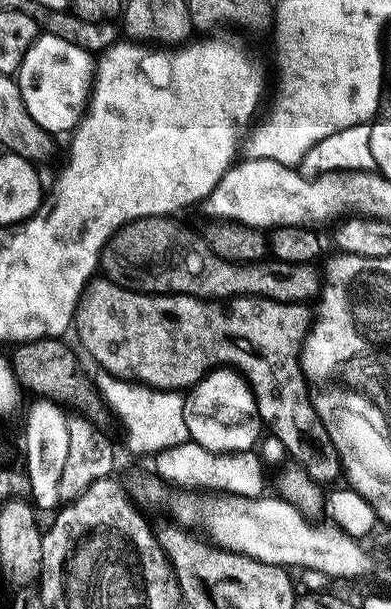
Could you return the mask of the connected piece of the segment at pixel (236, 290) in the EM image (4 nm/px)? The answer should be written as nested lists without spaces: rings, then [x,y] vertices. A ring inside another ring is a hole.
[[[168,215],[165,217],[142,217],[136,221],[130,221],[128,225],[122,225],[119,230],[110,237],[107,245],[103,248],[103,254],[99,256],[99,269],[102,276],[109,278],[113,283],[117,283],[121,287],[131,289],[135,293],[184,293],[190,297],[198,297],[200,299],[214,299],[216,301],[226,302],[233,297],[264,297],[265,299],[273,299],[281,303],[289,303],[290,305],[302,305],[304,303],[311,303],[318,298],[321,292],[321,273],[315,270],[314,264],[306,265],[305,263],[285,263],[284,261],[277,261],[274,259],[264,259],[261,261],[254,261],[253,263],[233,263],[221,259],[216,253],[210,249],[206,240],[202,236],[199,237],[191,229],[186,229],[181,222],[175,221],[174,216]]]

